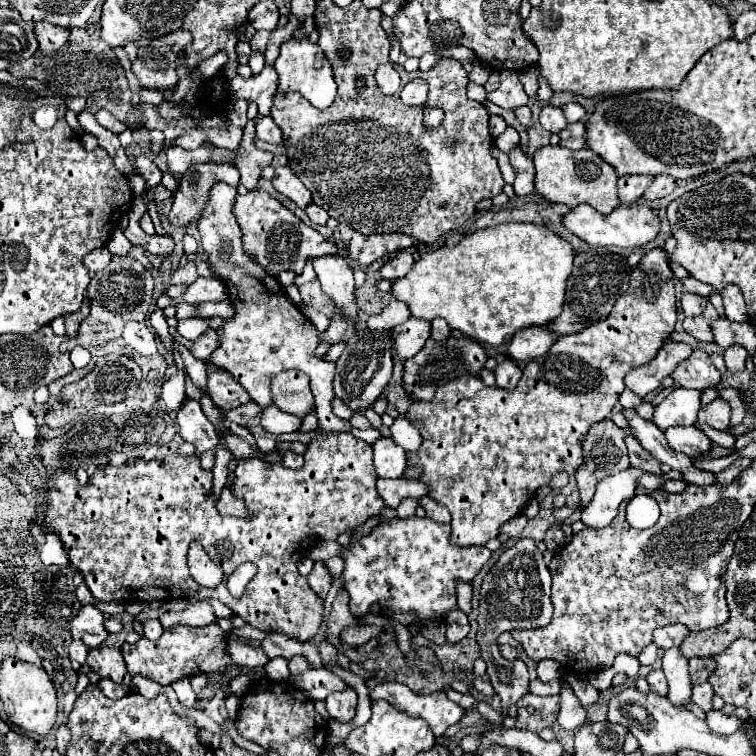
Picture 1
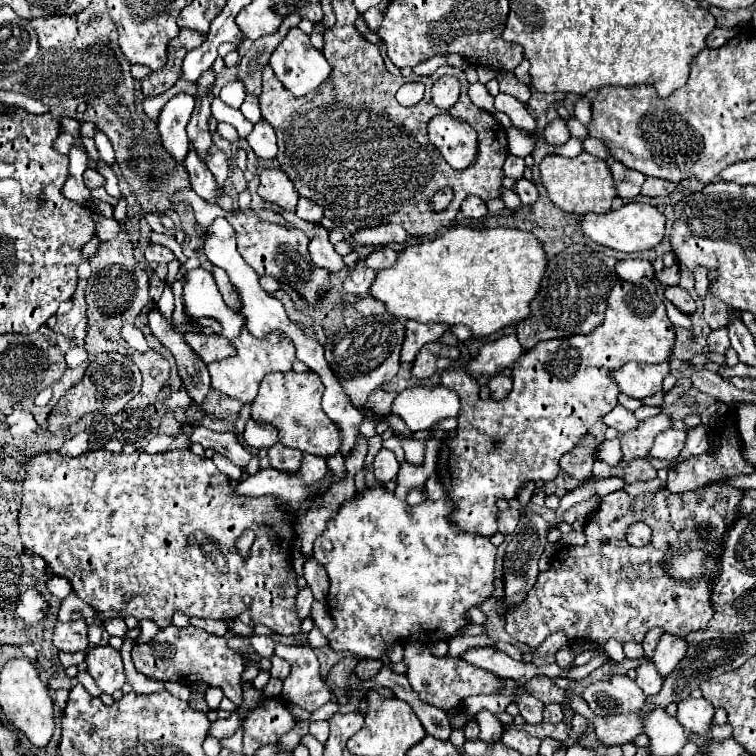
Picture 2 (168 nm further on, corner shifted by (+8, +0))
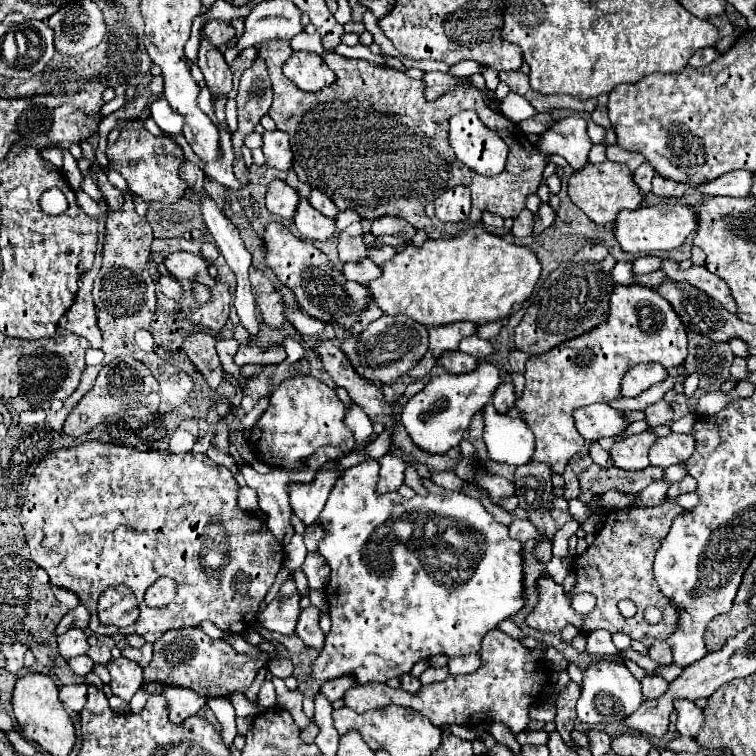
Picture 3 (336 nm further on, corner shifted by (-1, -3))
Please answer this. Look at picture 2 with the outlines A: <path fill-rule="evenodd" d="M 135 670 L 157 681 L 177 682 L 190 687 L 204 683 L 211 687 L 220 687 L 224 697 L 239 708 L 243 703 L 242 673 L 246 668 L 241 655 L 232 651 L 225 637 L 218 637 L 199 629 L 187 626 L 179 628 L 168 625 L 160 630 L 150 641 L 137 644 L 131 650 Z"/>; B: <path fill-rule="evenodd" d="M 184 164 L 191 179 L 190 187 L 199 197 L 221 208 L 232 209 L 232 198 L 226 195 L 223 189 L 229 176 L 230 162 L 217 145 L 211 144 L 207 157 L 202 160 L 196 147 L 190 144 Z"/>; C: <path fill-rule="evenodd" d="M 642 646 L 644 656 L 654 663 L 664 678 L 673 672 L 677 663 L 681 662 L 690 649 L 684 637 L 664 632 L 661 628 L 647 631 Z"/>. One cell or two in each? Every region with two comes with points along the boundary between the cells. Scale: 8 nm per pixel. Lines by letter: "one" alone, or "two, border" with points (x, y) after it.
A: one
B: two, border (204, 160), (206, 167), (214, 178), (216, 187), (223, 192)
C: two, border (664, 632), (660, 636), (650, 659)

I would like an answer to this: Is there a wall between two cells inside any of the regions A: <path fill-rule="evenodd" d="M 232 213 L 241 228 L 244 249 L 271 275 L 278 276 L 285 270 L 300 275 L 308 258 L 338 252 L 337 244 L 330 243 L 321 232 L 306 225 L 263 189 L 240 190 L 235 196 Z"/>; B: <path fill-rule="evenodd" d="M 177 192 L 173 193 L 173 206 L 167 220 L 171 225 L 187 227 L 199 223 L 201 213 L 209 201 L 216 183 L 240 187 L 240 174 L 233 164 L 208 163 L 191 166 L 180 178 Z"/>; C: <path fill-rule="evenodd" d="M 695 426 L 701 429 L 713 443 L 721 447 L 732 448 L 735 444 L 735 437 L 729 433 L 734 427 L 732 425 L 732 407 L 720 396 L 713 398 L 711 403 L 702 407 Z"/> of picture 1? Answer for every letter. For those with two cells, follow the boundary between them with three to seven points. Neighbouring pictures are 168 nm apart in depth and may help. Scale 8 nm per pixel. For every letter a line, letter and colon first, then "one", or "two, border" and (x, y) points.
A: one
B: one
C: two, border (697, 422), (713, 427), (728, 432)

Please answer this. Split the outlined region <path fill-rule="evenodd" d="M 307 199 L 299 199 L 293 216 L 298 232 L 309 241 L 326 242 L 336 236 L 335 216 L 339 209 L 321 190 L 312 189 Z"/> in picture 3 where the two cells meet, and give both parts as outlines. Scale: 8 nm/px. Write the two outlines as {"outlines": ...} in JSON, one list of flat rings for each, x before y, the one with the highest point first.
{"outlines":[[[312,189,311,192,309,198,307,198,309,204,312,205,316,211,320,212,320,214,323,214,323,216,334,219,339,209,336,207,336,204,332,202,332,199,326,196,326,194,323,194,321,190]],[[299,199,293,216,293,224,298,232,309,241,326,242,336,236,336,225,333,218,323,216,316,211,307,199]]]}

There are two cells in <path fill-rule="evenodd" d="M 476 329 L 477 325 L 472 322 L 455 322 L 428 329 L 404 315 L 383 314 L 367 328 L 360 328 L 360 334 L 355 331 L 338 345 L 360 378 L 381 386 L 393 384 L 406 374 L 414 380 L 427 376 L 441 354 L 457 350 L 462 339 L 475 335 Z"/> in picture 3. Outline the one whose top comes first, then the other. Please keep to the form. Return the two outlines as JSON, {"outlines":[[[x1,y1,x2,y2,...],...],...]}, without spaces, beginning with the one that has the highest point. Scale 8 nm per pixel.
{"outlines":[[[383,314,381,318,373,320,367,328,360,328,359,331,360,334,355,331,350,338,338,343,339,348,360,378,379,386,393,384,399,378,403,378,413,366,418,364,428,349,429,329,427,326,404,315]],[[455,322,429,329,426,354,407,374,414,380,427,376,441,354,457,350,462,339,475,335,476,329,477,325,472,322]]]}

